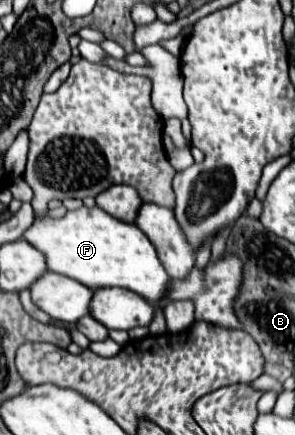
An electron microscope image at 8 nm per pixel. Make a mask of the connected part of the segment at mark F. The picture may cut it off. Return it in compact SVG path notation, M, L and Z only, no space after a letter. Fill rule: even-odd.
M80 207L76 211L68 211L60 219L52 219L52 217L36 219L34 227L30 227L30 231L26 231L24 239L46 255L50 271L62 273L66 277L74 277L76 281L80 281L82 285L86 285L94 291L104 289L104 287L124 287L124 289L130 289L130 291L142 295L146 301L156 303L166 297L168 285L172 281L170 275L166 273L166 269L162 267L152 241L140 231L140 227L134 223L124 223L98 207L92 207L92 209Z

